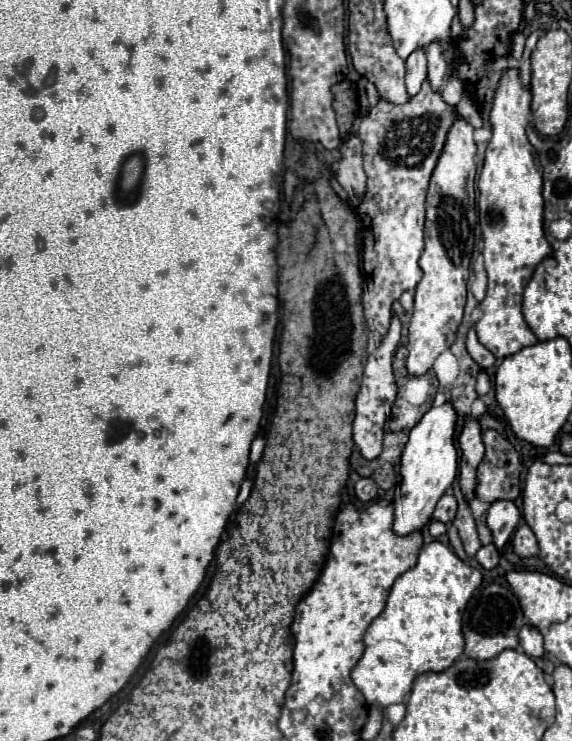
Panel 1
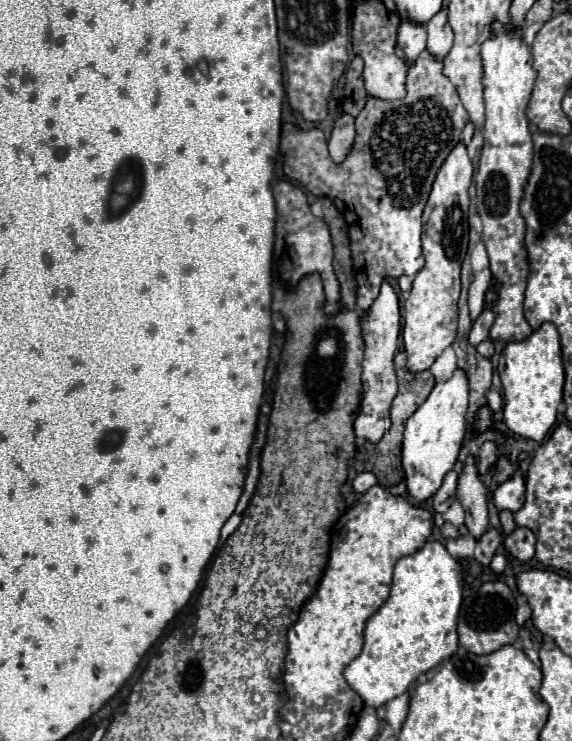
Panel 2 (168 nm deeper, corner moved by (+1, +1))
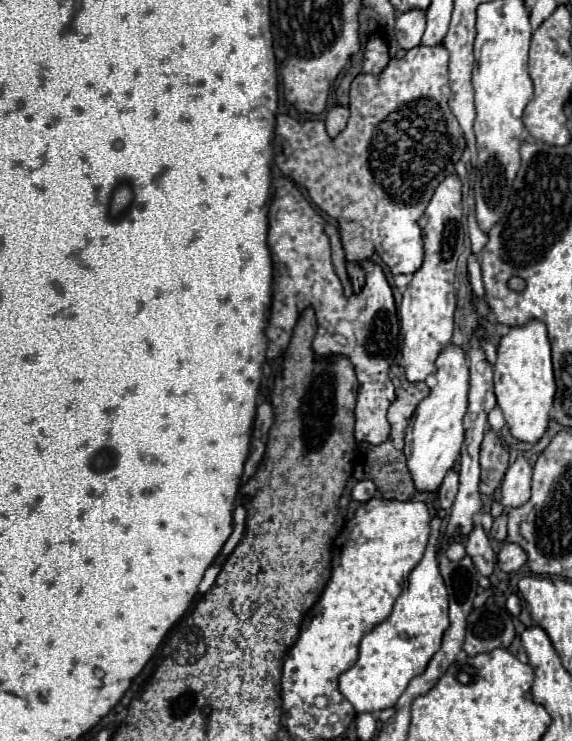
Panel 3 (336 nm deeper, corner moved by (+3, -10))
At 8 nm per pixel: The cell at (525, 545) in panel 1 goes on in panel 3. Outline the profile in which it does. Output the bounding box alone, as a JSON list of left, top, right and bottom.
[498,543,528,573]

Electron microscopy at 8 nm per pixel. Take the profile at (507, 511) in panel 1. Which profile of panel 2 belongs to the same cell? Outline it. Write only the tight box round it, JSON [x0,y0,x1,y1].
[494,472,524,514]

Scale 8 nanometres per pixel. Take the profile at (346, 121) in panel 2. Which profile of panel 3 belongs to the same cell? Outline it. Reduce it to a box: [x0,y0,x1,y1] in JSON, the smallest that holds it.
[326,105,350,137]

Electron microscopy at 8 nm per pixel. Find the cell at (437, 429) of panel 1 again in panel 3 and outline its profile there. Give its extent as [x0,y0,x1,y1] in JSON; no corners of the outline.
[406,343,469,491]

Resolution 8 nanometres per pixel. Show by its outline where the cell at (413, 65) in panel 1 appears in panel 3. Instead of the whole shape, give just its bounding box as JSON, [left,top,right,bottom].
[396,11,426,49]

